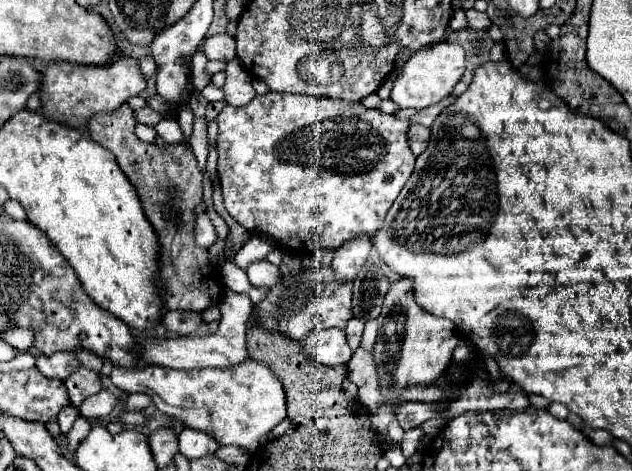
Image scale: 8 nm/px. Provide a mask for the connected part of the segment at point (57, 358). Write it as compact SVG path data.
M58 351L54 355L38 355L36 357L36 367L46 377L54 377L54 379L62 379L64 381L80 367L80 361L70 351Z

